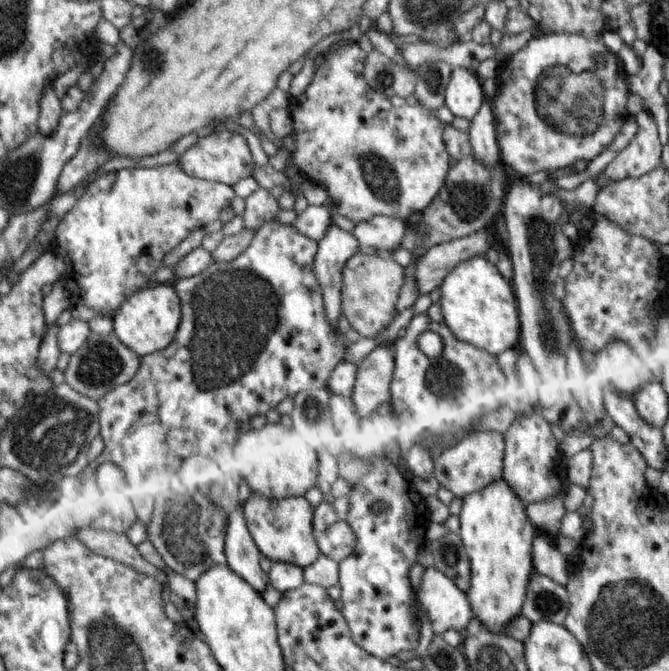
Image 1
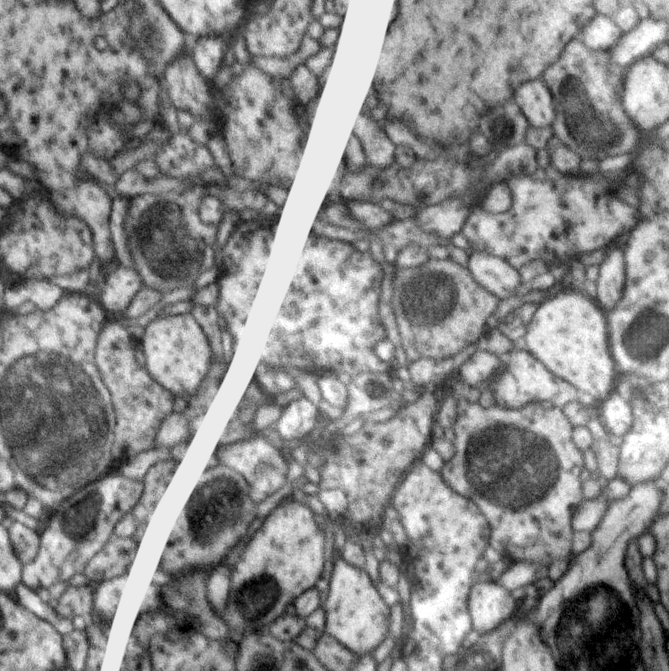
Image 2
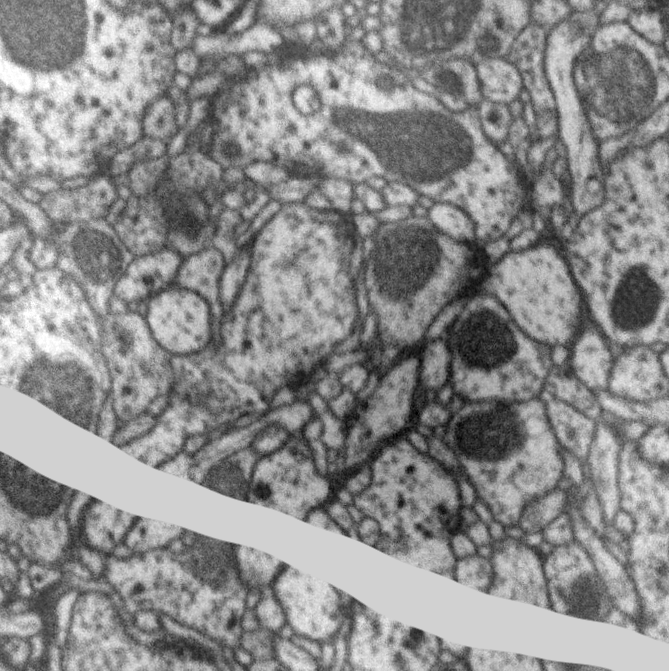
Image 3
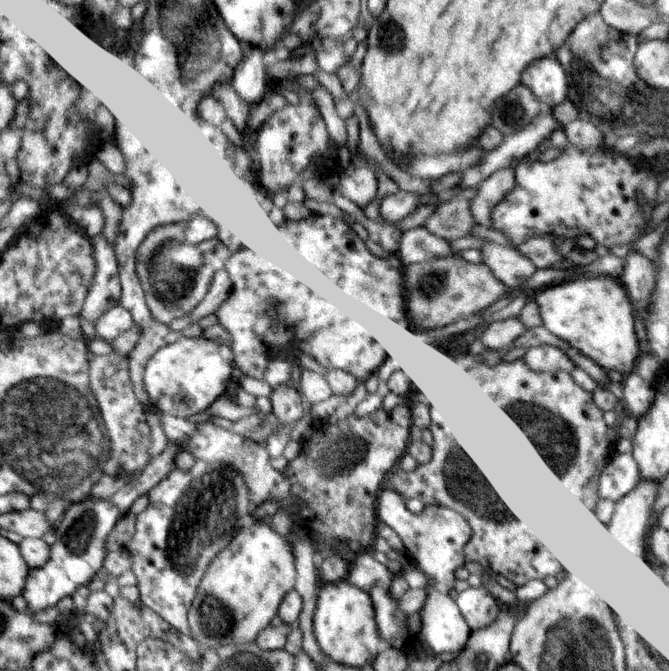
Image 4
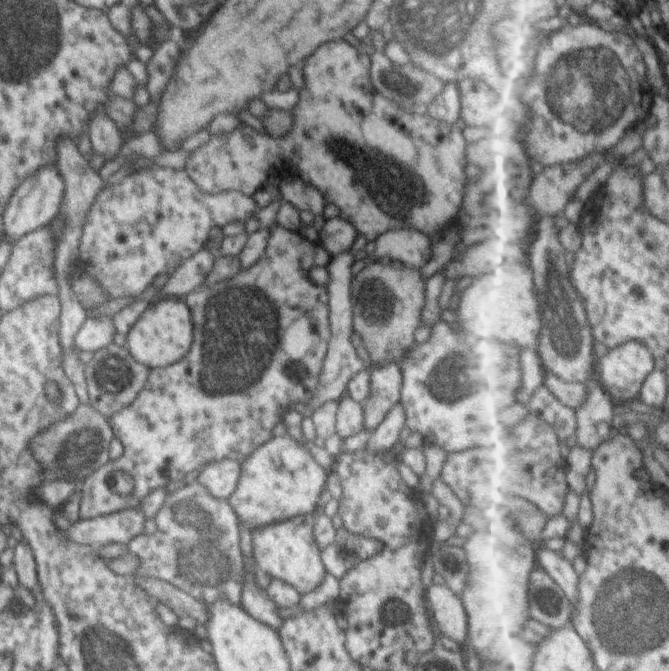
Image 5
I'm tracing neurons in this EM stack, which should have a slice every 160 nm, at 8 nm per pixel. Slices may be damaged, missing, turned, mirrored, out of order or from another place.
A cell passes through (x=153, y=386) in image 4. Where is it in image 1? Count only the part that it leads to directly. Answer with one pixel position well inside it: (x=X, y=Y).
(x=147, y=322)

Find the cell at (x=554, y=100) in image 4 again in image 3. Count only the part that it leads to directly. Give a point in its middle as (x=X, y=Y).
(x=500, y=80)

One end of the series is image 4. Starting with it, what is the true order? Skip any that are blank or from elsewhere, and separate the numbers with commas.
4, 2, 3, 5, 1

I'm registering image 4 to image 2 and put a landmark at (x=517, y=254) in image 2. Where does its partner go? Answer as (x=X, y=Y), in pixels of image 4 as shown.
(x=517, y=233)

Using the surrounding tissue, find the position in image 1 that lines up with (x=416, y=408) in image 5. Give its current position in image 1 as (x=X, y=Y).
(x=410, y=403)

